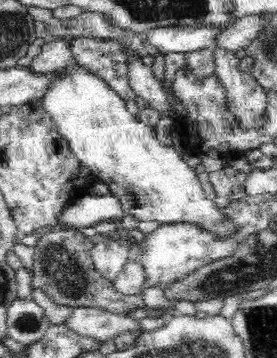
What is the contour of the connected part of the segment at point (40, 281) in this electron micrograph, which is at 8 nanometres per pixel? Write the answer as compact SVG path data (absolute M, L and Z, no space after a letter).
M52 224L46 226L44 235L38 239L34 250L31 289L41 289L58 305L82 308L97 307L114 315L130 315L142 304L138 295L120 293L113 282L104 279L95 268L91 249L95 243L77 229L62 229Z

